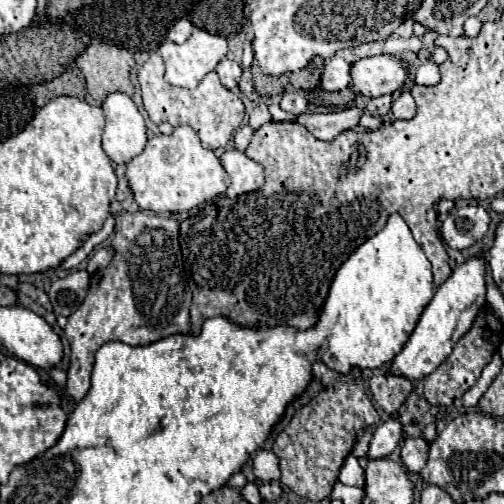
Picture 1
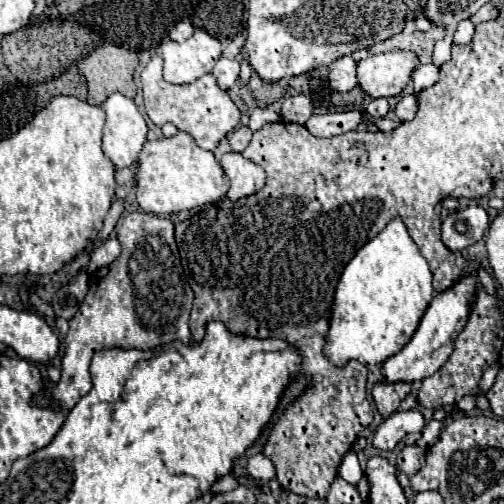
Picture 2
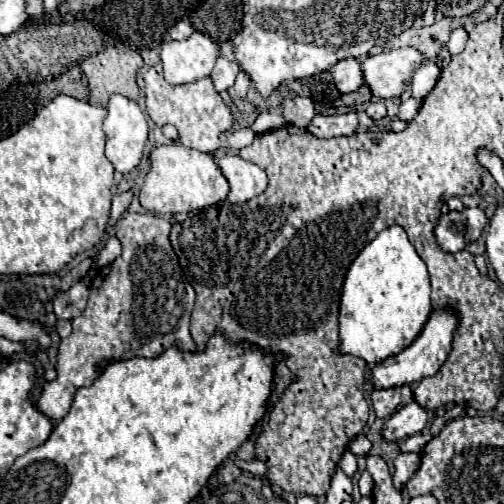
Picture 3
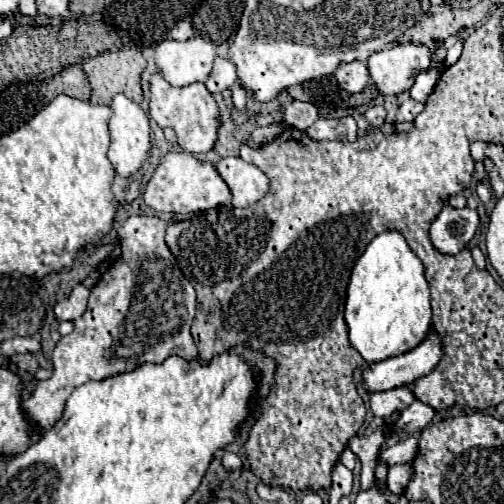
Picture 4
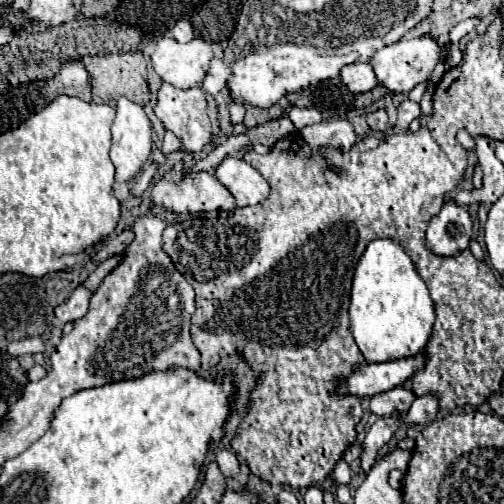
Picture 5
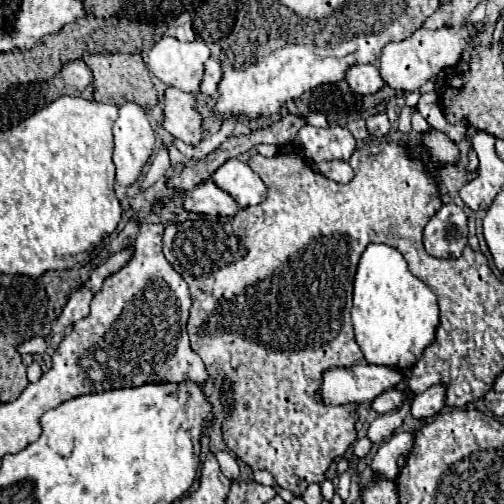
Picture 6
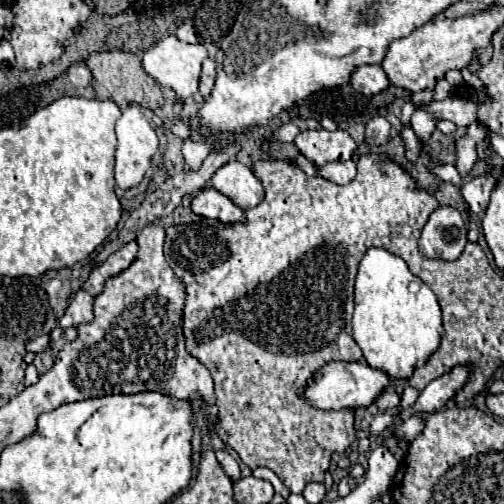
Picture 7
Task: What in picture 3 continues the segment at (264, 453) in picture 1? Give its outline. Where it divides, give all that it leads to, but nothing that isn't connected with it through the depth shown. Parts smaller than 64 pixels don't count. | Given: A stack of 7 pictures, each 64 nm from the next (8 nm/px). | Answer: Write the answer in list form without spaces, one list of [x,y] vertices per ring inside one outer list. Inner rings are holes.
[[[235,456],[234,463],[238,464],[241,470],[248,470],[250,474],[254,474],[254,476],[260,476],[260,478],[264,478],[264,476],[266,476],[266,472],[268,472],[268,466],[266,466],[266,462],[258,460],[258,458],[254,458],[252,462],[242,462],[242,460],[239,460],[239,458]]]

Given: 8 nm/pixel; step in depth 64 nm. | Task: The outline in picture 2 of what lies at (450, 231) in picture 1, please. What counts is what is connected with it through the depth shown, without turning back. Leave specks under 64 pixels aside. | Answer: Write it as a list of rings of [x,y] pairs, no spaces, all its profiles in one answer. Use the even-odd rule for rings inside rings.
[[[470,204],[464,210],[450,212],[442,222],[442,242],[452,252],[464,250],[476,244],[488,230],[488,226],[490,222],[486,210],[478,204]]]

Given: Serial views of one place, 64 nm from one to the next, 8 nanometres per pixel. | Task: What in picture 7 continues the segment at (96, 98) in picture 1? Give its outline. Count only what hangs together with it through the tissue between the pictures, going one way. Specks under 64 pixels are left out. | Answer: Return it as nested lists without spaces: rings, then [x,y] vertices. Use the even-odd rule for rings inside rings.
[[[96,52],[90,54],[90,58],[86,60],[86,66],[92,70],[94,80],[94,92],[98,100],[112,100],[116,102],[120,108],[126,104],[140,104],[142,108],[150,108],[156,110],[158,106],[162,106],[162,92],[158,88],[158,84],[152,80],[152,76],[148,76],[142,68],[142,60],[138,54],[130,54],[130,52]]]

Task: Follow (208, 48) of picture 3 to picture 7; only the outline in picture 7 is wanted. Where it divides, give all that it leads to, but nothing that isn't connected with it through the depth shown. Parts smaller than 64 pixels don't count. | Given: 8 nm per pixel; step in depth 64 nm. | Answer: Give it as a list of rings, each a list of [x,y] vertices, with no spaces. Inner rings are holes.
[[[168,36],[144,52],[142,66],[158,84],[172,88],[180,98],[188,98],[194,92],[198,92],[200,68],[206,58],[208,58],[208,50],[204,48],[204,44],[186,44],[180,42],[176,36]]]

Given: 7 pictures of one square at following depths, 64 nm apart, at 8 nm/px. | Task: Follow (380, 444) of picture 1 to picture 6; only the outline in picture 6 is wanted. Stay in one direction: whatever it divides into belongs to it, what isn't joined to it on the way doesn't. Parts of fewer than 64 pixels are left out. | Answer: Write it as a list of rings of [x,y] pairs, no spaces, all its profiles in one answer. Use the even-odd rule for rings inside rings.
[[[432,386],[426,392],[414,396],[410,412],[416,420],[428,420],[430,416],[436,416],[442,408],[444,408],[444,386]]]

